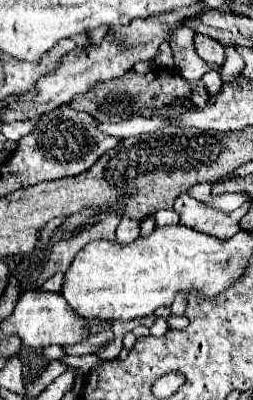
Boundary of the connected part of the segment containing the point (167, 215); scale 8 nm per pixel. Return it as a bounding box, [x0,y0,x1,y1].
[154,210,178,226]

